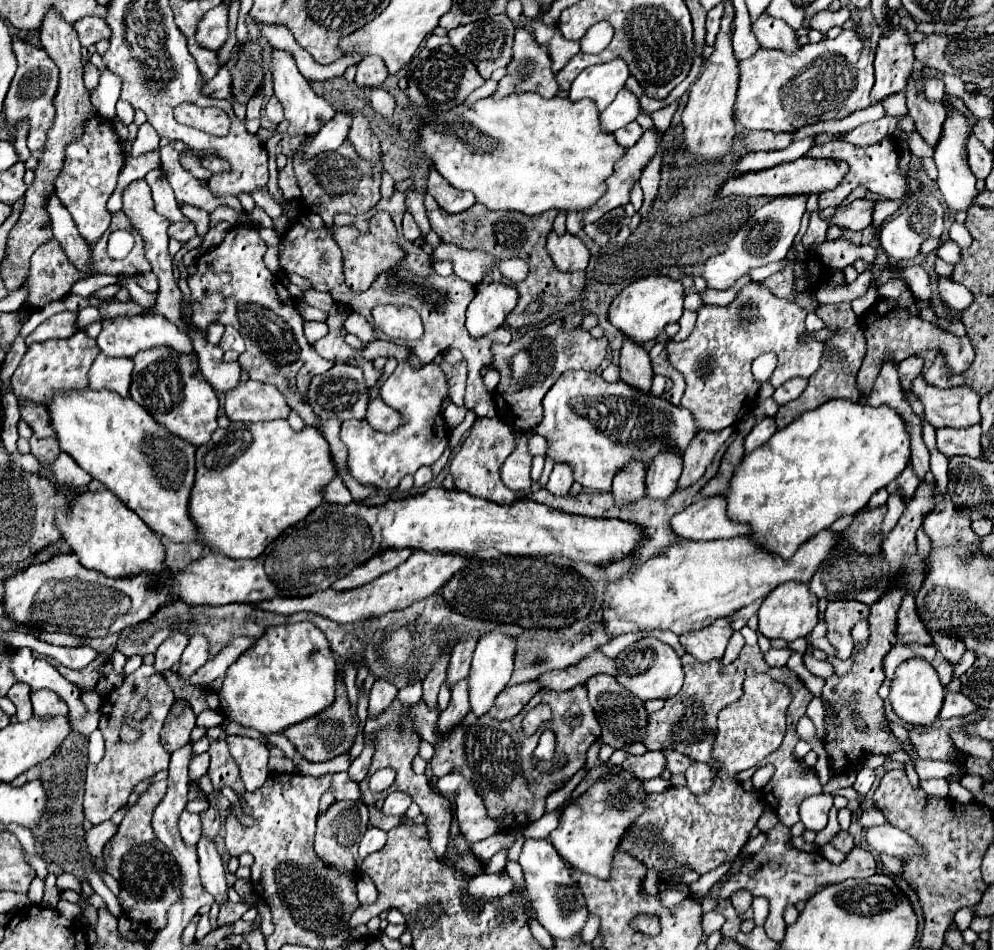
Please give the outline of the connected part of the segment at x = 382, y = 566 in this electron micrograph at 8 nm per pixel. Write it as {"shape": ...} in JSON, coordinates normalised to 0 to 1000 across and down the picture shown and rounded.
{"shape":[[[398,577],[386,579],[386,581],[378,583],[378,585],[374,585],[370,592],[362,594],[360,598],[356,598],[352,604],[344,606],[344,611],[338,611],[334,615],[334,619],[340,621],[340,623],[346,623],[346,621],[354,621],[354,619],[362,619],[366,615],[372,615],[380,606],[384,606],[386,602],[392,602],[398,596],[402,596],[404,592],[408,592],[408,587],[412,583],[414,581],[410,577],[404,577],[404,579],[398,579]]]}

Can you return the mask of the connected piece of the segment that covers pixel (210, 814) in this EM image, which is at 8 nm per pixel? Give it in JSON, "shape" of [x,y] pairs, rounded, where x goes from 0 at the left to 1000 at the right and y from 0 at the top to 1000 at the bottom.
{"shape":[[[209,851],[209,855],[201,857],[203,859],[203,880],[215,884],[219,874],[221,874],[221,859],[219,859],[219,853],[215,851]]]}

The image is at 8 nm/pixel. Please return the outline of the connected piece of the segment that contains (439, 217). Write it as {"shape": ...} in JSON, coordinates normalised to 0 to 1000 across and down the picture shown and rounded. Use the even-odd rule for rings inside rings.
{"shape":[[[429,204],[429,208],[427,208],[427,217],[431,223],[433,238],[445,251],[445,255],[461,257],[463,261],[469,261],[469,263],[481,261],[481,263],[501,269],[501,274],[525,272],[531,278],[533,288],[525,297],[513,297],[513,301],[517,301],[523,307],[523,318],[508,336],[509,343],[513,343],[513,345],[539,343],[541,339],[563,328],[565,324],[569,324],[584,312],[588,297],[590,297],[590,288],[586,286],[586,291],[575,291],[573,286],[563,286],[561,282],[557,282],[551,265],[547,265],[547,253],[549,253],[551,244],[555,242],[555,234],[561,225],[559,221],[545,223],[541,227],[529,227],[523,223],[493,223],[491,219],[485,219],[485,215],[477,215],[469,223],[451,225],[439,215],[439,211],[433,204]],[[535,316],[543,318],[543,326],[533,333],[527,333],[529,324]]]}

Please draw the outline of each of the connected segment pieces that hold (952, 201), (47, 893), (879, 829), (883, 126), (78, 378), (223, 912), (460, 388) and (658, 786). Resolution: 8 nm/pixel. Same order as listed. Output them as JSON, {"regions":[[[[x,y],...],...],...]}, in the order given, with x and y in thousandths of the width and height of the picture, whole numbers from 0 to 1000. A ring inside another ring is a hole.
{"regions":[[[[950,99],[950,105],[948,105],[950,114],[952,114],[952,128],[948,133],[948,143],[944,147],[944,152],[940,154],[940,171],[942,171],[942,177],[944,177],[944,198],[952,211],[952,215],[956,219],[960,219],[962,223],[966,221],[974,221],[978,215],[980,215],[980,208],[984,204],[982,200],[982,187],[980,183],[976,181],[974,177],[974,171],[972,171],[972,147],[976,143],[976,131],[974,131],[974,124],[972,120],[968,120],[958,107],[956,107],[956,101]]],[[[48,920],[46,922],[46,937],[44,937],[44,947],[42,947],[42,954],[46,956],[56,956],[60,947],[60,937],[56,933],[56,922],[54,920]]],[[[897,867],[875,869],[869,876],[871,876],[871,886],[883,899],[911,903],[911,901],[915,901],[915,897],[924,897],[924,888],[920,888],[920,884],[915,884],[915,880],[911,880],[911,876],[907,876],[905,872],[899,872]]],[[[889,122],[881,128],[875,128],[875,131],[867,131],[851,141],[825,141],[821,143],[823,152],[827,149],[835,149],[835,147],[849,147],[849,149],[855,149],[855,152],[863,152],[863,154],[871,154],[871,152],[879,152],[881,147],[887,147],[891,143],[897,143],[901,135],[907,135],[911,139],[922,139],[922,133],[920,133],[920,126],[915,126],[915,122],[903,126],[899,122]]],[[[76,349],[72,356],[66,356],[66,358],[52,356],[42,362],[36,360],[28,366],[16,392],[12,394],[12,411],[16,417],[26,417],[36,425],[46,425],[50,423],[56,411],[87,408],[89,406],[87,394],[91,389],[91,383],[97,379],[99,371],[101,366],[97,358],[93,358],[87,349]]],[[[229,949],[229,952],[221,954],[221,966],[219,966],[221,975],[225,975],[225,973],[233,973],[233,971],[241,968],[243,962],[245,962],[247,958],[252,958],[252,955],[252,952],[245,952],[245,949],[241,949],[241,952]]],[[[465,379],[463,383],[455,385],[451,381],[443,383],[445,392],[449,394],[449,402],[451,402],[451,417],[459,427],[467,427],[467,413],[469,413],[469,396],[471,396],[471,387],[469,387],[469,379]]],[[[660,818],[655,821],[645,822],[644,825],[651,835],[668,834],[668,832],[671,832],[675,827],[674,822],[671,822],[665,818]]]]}

